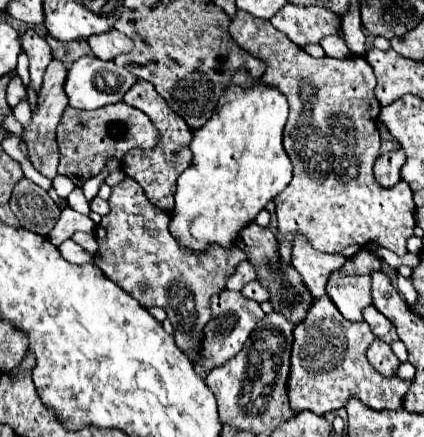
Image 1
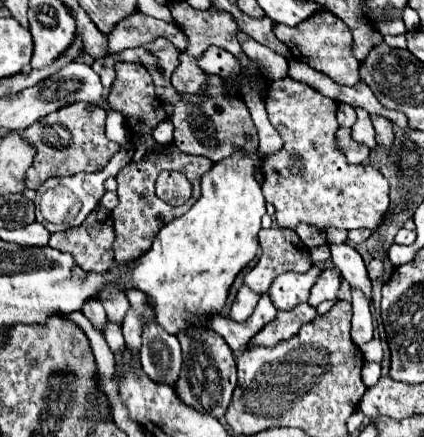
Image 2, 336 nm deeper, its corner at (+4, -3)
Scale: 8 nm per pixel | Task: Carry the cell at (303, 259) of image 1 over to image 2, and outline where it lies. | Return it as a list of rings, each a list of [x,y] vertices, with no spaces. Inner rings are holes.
[[[312,267],[308,273],[282,273],[268,289],[270,301],[276,305],[278,311],[294,309],[298,303],[308,301],[310,289],[316,283],[316,277],[322,269]]]

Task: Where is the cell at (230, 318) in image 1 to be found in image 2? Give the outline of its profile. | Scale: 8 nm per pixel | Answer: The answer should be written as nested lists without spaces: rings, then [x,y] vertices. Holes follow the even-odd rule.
[[[242,285],[238,295],[236,295],[236,301],[234,301],[232,309],[230,309],[230,319],[234,319],[234,321],[248,319],[252,315],[252,311],[254,311],[258,299],[260,299],[260,295],[256,291],[248,289],[248,285]]]

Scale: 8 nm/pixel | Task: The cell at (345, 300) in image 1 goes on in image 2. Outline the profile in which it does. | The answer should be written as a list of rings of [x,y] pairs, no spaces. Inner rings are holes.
[[[324,269],[320,273],[320,277],[316,279],[316,285],[310,291],[308,303],[312,307],[316,307],[316,305],[320,305],[326,299],[336,299],[338,289],[340,289],[340,275],[338,275],[338,271],[336,269]]]

